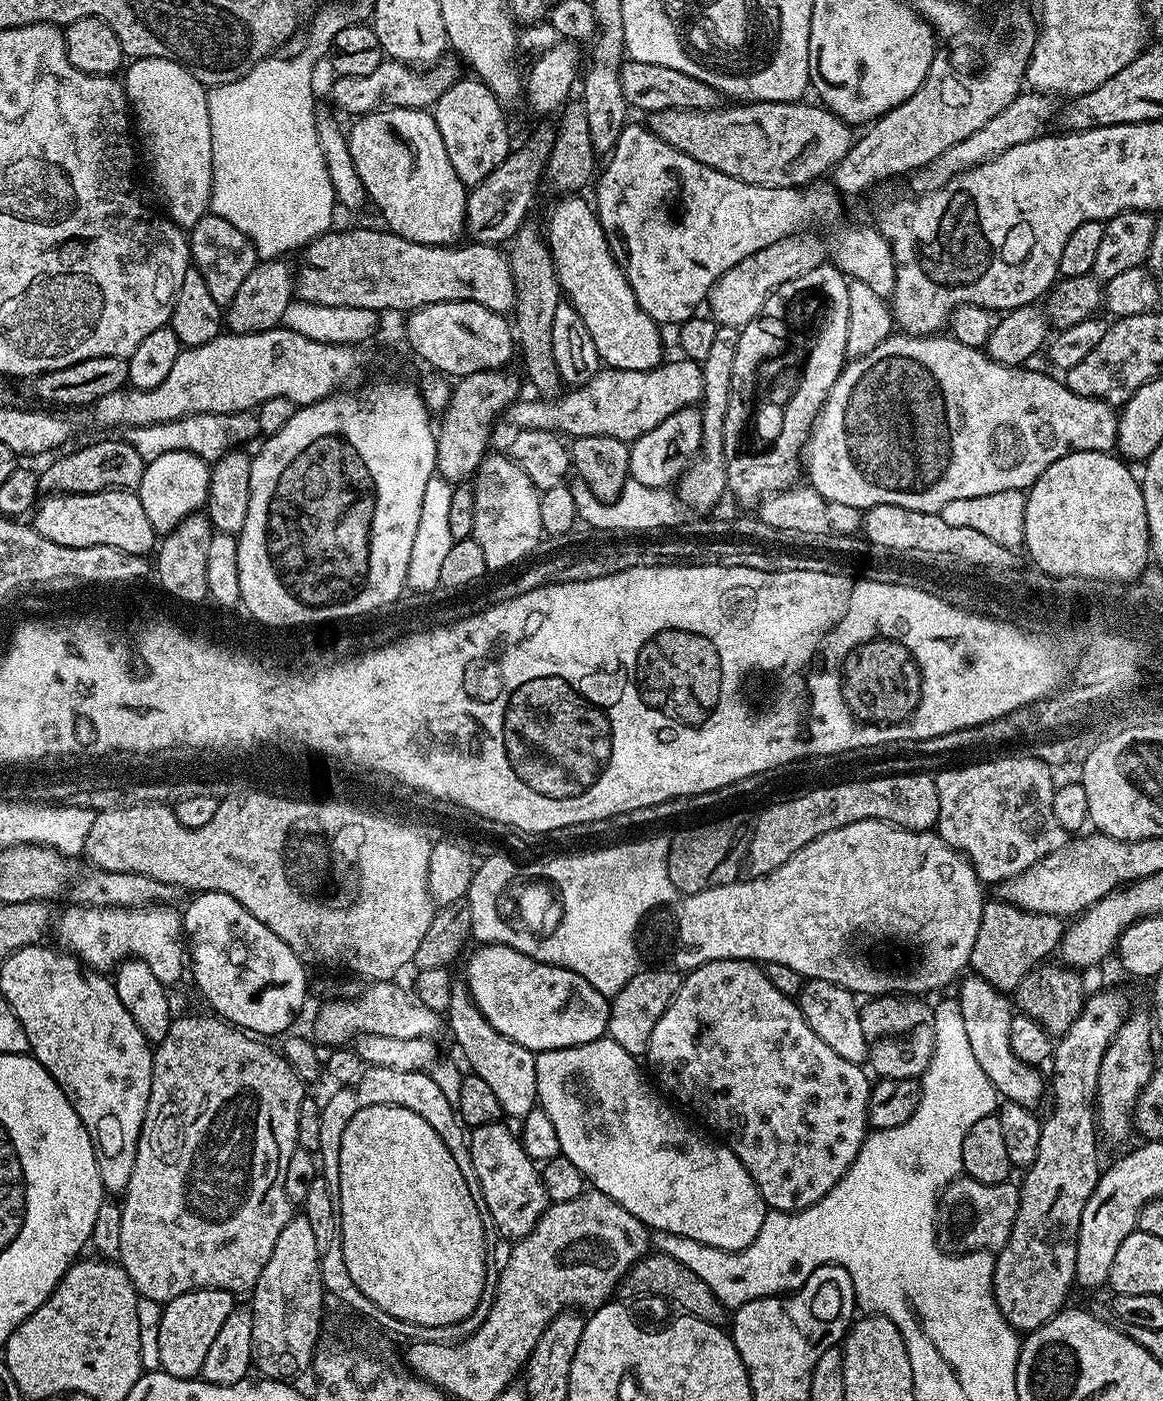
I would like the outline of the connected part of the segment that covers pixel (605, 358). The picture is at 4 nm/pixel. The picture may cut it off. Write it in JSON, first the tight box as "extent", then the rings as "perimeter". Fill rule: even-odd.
{"extent":[542,194,662,370],"perimeter":[[[564,194],[548,208],[542,235],[552,256],[561,293],[586,322],[601,361],[618,370],[650,370],[662,363],[661,325],[638,306],[623,267],[612,256],[608,239],[596,217],[596,209],[580,194]]]}

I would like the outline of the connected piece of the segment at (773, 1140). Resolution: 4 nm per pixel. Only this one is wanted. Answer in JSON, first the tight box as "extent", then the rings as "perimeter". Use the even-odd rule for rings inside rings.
{"extent":[646,960,872,1212],"perimeter":[[[751,960],[706,962],[689,971],[681,979],[680,989],[674,994],[670,1006],[666,1006],[662,1018],[658,1018],[654,1034],[650,1034],[646,1064],[647,1060],[656,1075],[655,1083],[673,1101],[681,1100],[686,1107],[693,1108],[721,1136],[719,1139],[740,1159],[742,1166],[746,1166],[750,1178],[756,1184],[756,1191],[762,1194],[765,1205],[773,1212],[800,1212],[803,1208],[814,1206],[814,1202],[822,1199],[856,1161],[864,1137],[870,1131],[868,1099],[872,1093],[872,1084],[870,1079],[868,1080],[869,1073],[861,1065],[846,1062],[839,1050],[822,1042],[822,1038],[818,1038],[818,1034],[814,1034],[814,1030],[810,1030],[810,1026],[805,1022],[799,1003],[793,997],[782,994],[782,990],[776,989],[766,976],[765,969]]]}

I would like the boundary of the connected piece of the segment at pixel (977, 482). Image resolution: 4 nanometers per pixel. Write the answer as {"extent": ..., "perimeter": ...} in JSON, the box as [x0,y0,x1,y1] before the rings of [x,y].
{"extent":[802,334,1117,513],"perimeter":[[[893,334],[887,336],[870,354],[849,359],[840,377],[828,392],[802,453],[802,468],[808,477],[807,483],[828,502],[843,502],[845,506],[854,506],[861,510],[873,508],[879,504],[886,506],[902,506],[906,510],[939,513],[946,502],[954,502],[954,498],[982,498],[986,494],[998,494],[1006,490],[1027,490],[1032,487],[1038,477],[1058,458],[1069,456],[1071,452],[1112,452],[1116,447],[1117,413],[1113,405],[1104,400],[1086,398],[1082,394],[1074,394],[1063,379],[1047,376],[1044,372],[1031,372],[1031,367],[1011,368],[989,359],[987,353],[979,347],[963,345],[949,334],[933,334],[931,336],[909,336]]]}

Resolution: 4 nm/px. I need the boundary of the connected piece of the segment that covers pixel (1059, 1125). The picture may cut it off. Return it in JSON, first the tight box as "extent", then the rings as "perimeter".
{"extent":[992,988,1126,1334],"perimeter":[[[1108,988],[1105,992],[1096,992],[1087,997],[1084,1001],[1084,1009],[1082,1014],[1078,1014],[1078,1018],[1074,1018],[1074,1026],[1070,1026],[1070,1030],[1066,1030],[1055,1041],[1052,1059],[1050,1061],[1050,1069],[1052,1068],[1053,1076],[1050,1076],[1050,1096],[1056,1099],[1056,1105],[1052,1108],[1052,1113],[1047,1117],[1043,1117],[1040,1126],[1040,1137],[1038,1138],[1038,1154],[1034,1158],[1034,1162],[1023,1173],[1024,1184],[1019,1185],[1020,1189],[1020,1205],[1018,1206],[1018,1214],[1016,1221],[1012,1227],[1007,1242],[1003,1248],[995,1253],[996,1265],[994,1266],[994,1274],[992,1275],[992,1293],[996,1299],[996,1305],[1000,1313],[1006,1318],[1006,1322],[1011,1328],[1016,1329],[1021,1334],[1033,1332],[1035,1328],[1041,1328],[1047,1320],[1054,1318],[1069,1303],[1068,1291],[1074,1288],[1076,1279],[1076,1239],[1078,1238],[1078,1230],[1080,1229],[1080,1219],[1082,1218],[1082,1210],[1086,1206],[1086,1202],[1090,1198],[1090,1194],[1094,1194],[1096,1183],[1100,1180],[1102,1164],[1096,1161],[1096,1140],[1098,1141],[1098,1125],[1094,1119],[1094,1101],[1096,1098],[1096,1087],[1098,1086],[1098,1066],[1102,1066],[1102,1054],[1106,1054],[1106,1050],[1110,1046],[1110,1042],[1114,1038],[1114,1034],[1118,1034],[1118,1030],[1124,1024],[1126,1019],[1126,1011],[1124,1012],[1124,996],[1116,988]]]}

